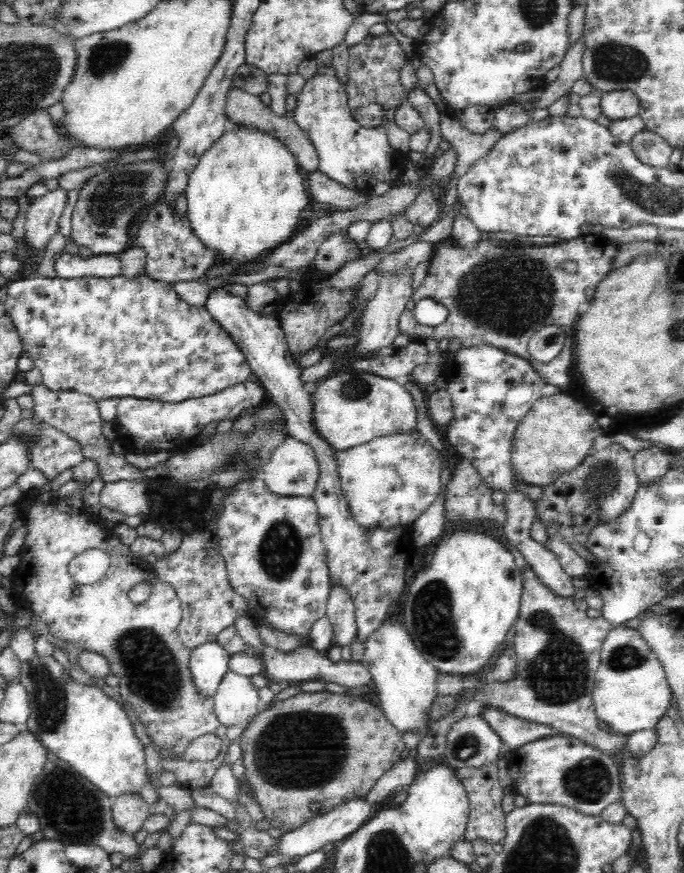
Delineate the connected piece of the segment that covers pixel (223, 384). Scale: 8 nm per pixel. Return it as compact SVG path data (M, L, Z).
M37 273L28 278L3 283L8 289L8 297L5 308L12 322L19 332L20 341L24 353L34 361L34 366L42 374L42 383L52 391L76 391L94 397L97 402L110 400L109 398L140 397L146 400L156 400L164 403L180 403L189 398L201 396L212 396L214 393L223 391L225 388L247 382L251 376L251 368L244 354L238 349L237 343L231 338L231 334L220 326L220 323L207 312L204 307L192 307L178 297L174 291L173 284L162 283L158 280L139 275L135 278L126 278L122 274L115 278L95 278L84 276L83 278L72 278L69 280L60 278L43 278Z

